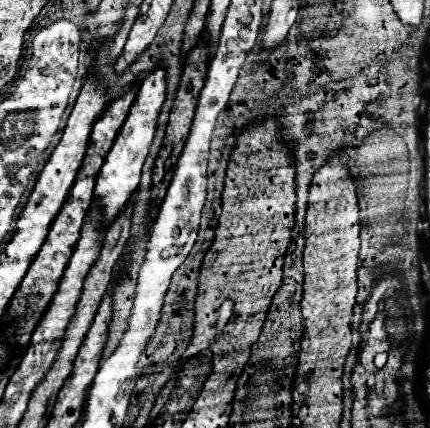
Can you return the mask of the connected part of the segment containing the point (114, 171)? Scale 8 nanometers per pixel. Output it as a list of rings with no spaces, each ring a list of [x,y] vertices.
[[[160,62],[148,76],[146,80],[142,80],[142,86],[136,94],[136,100],[128,112],[128,118],[124,120],[114,146],[110,148],[104,166],[98,172],[96,178],[96,188],[94,188],[94,196],[100,198],[100,204],[104,208],[104,220],[106,224],[110,224],[120,210],[124,208],[124,204],[128,202],[130,194],[138,188],[140,182],[140,174],[142,174],[142,166],[148,158],[150,146],[154,142],[154,134],[156,134],[156,124],[158,124],[158,116],[162,110],[162,104],[166,100],[166,68]]]

